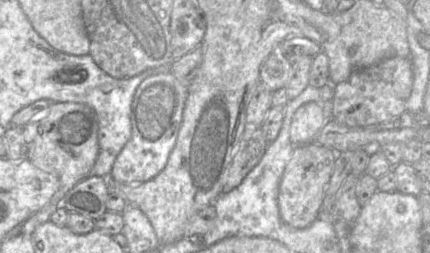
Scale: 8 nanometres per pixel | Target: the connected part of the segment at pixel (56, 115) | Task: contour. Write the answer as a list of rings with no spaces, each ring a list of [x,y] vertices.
[[[57,102],[23,126],[23,129],[25,140],[31,149],[29,160],[41,170],[57,176],[60,181],[59,188],[50,201],[22,223],[20,234],[31,236],[39,225],[50,220],[65,194],[90,175],[99,152],[98,121],[95,111],[86,104]]]

